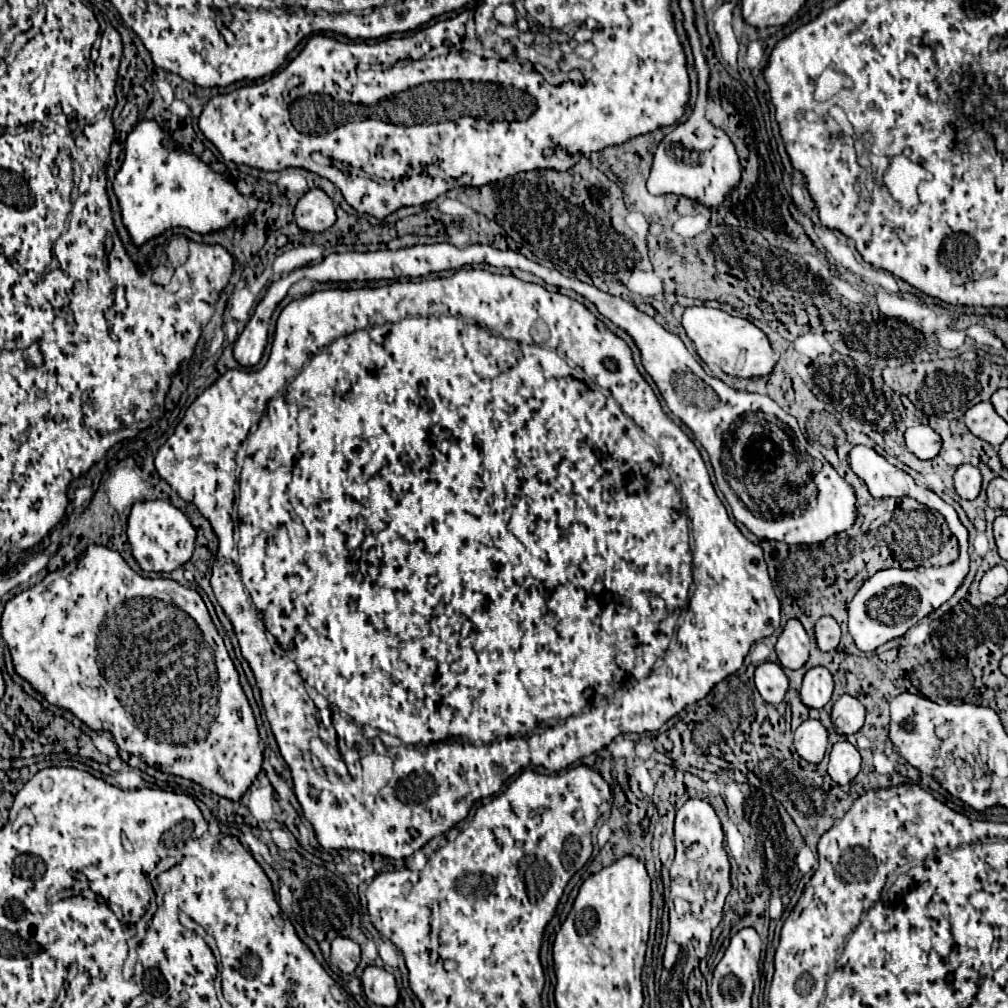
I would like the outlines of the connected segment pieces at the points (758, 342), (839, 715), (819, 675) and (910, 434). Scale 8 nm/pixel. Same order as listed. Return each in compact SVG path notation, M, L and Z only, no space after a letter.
M688 306L682 314L682 326L688 338L694 342L694 348L698 356L708 364L708 366L718 366L730 376L740 376L740 378L752 378L752 376L764 376L772 372L774 368L774 358L772 358L772 348L766 338L766 334L756 328L752 322L744 318L730 316L722 310L706 308L706 306Z
M844 694L834 702L830 718L838 734L856 734L864 724L864 706L854 696Z
M810 668L804 674L800 698L802 698L802 702L806 706L820 710L830 702L832 688L834 688L832 674L826 668Z
M922 424L906 428L904 442L906 442L906 448L920 460L932 460L934 456L938 456L942 446L940 436L930 426L922 426Z

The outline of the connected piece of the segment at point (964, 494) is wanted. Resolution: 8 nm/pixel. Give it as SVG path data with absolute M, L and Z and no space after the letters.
M962 464L962 466L956 468L956 472L954 472L954 490L960 498L974 500L980 494L980 486L982 486L982 478L980 478L980 472L974 466Z

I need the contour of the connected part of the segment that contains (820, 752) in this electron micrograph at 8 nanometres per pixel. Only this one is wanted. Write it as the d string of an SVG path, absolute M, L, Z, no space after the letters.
M804 720L794 732L794 748L806 762L820 762L828 746L828 732L820 720Z

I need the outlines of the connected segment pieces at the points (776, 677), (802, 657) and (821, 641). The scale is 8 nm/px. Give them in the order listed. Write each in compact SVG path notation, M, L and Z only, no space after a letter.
M776 662L760 664L754 672L754 682L760 696L770 704L780 704L788 692L788 678Z
M788 620L776 642L776 654L780 664L790 670L802 668L808 660L808 646L810 640L804 626L800 626L798 620Z
M822 616L816 622L816 642L822 652L830 652L840 642L840 626L832 616Z

